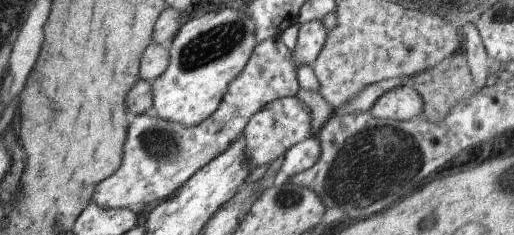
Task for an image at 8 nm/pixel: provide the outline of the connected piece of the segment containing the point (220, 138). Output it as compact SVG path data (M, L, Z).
M267 39L256 44L239 75L229 81L217 109L191 127L155 117L150 111L129 119L121 165L115 173L95 185L91 201L97 207L135 208L143 203L171 197L185 181L211 159L227 149L243 131L249 117L263 105L280 97L295 96L299 85L292 53L280 39Z

